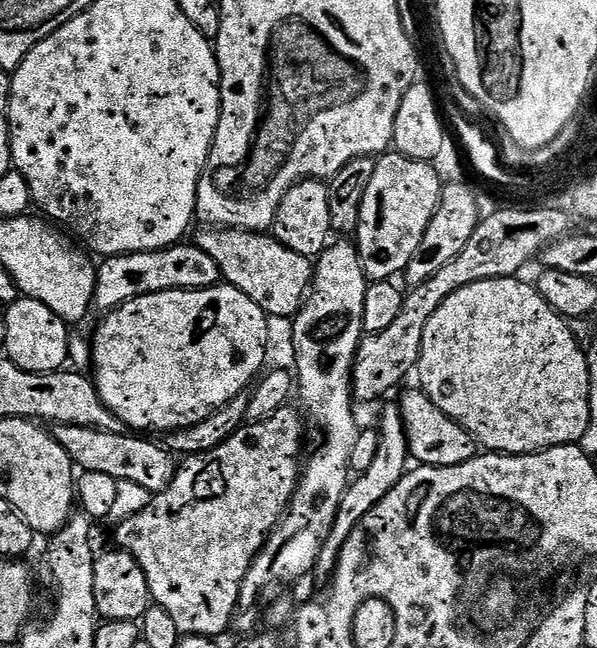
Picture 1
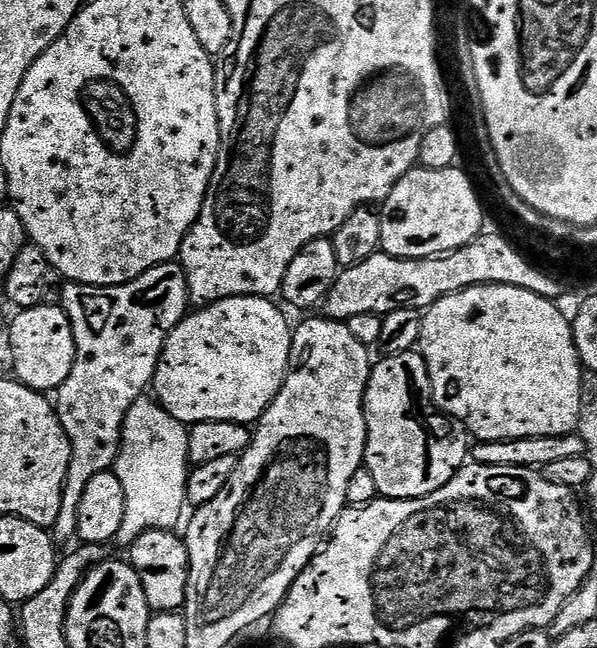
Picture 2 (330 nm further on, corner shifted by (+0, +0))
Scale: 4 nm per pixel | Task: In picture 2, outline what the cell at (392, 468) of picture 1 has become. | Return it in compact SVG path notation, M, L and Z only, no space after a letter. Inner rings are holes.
M419 351L385 355L373 363L368 388L364 391L364 417L368 437L363 467L374 477L374 486L381 497L417 500L426 494L434 494L434 490L446 486L446 482L469 463L470 433L461 420L447 416L433 404L428 367Z

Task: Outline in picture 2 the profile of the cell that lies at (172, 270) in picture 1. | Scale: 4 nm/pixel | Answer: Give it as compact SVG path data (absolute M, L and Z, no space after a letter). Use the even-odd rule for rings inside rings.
M178 262L159 264L130 282L109 288L71 282L63 286L62 307L70 318L76 357L70 378L54 393L56 416L72 447L62 510L58 510L54 529L57 541L76 531L78 502L82 502L86 482L115 465L126 414L149 391L166 338L190 311L186 274Z

